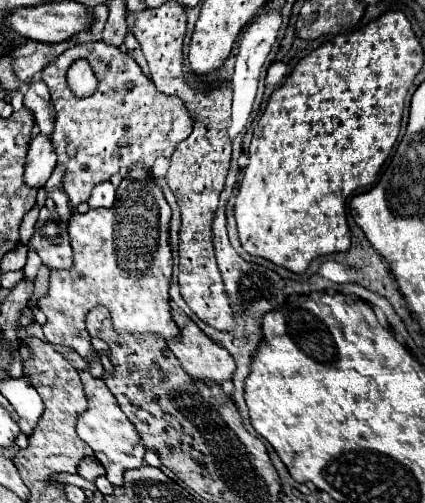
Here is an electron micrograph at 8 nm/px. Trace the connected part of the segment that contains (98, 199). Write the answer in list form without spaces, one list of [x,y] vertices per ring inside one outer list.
[[[110,181],[96,185],[96,189],[92,191],[92,197],[88,199],[90,207],[110,207],[116,199],[116,189]]]

